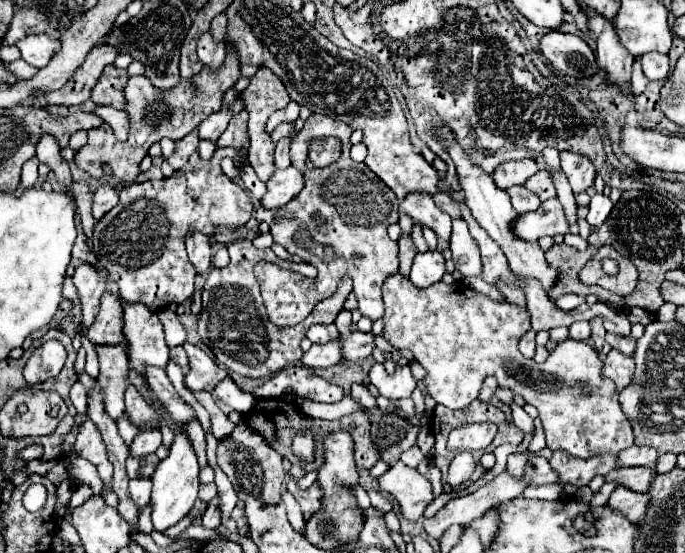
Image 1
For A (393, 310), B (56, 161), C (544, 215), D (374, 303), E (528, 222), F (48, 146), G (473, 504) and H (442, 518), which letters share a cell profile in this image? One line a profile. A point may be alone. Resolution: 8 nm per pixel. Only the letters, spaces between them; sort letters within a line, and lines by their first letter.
A
B F
C E
D
G H

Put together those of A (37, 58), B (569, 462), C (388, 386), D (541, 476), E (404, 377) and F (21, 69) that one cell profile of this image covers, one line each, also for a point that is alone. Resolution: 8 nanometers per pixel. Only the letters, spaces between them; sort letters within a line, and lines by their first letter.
A
B
C E
D
F

